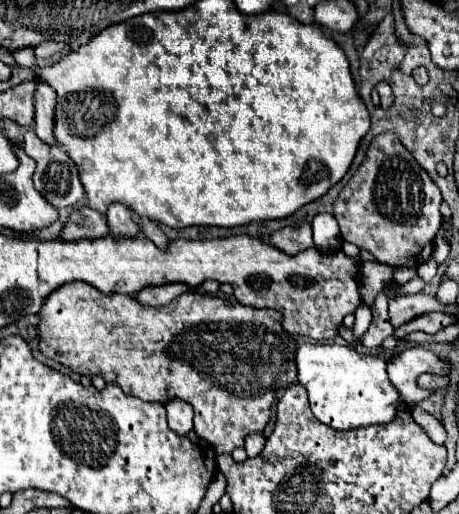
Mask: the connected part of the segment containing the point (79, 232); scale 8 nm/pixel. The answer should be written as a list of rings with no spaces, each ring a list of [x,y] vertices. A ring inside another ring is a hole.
[[[80,208],[72,212],[68,224],[62,228],[60,236],[64,240],[80,240],[80,238],[102,238],[106,236],[106,216],[92,210],[92,208]]]

